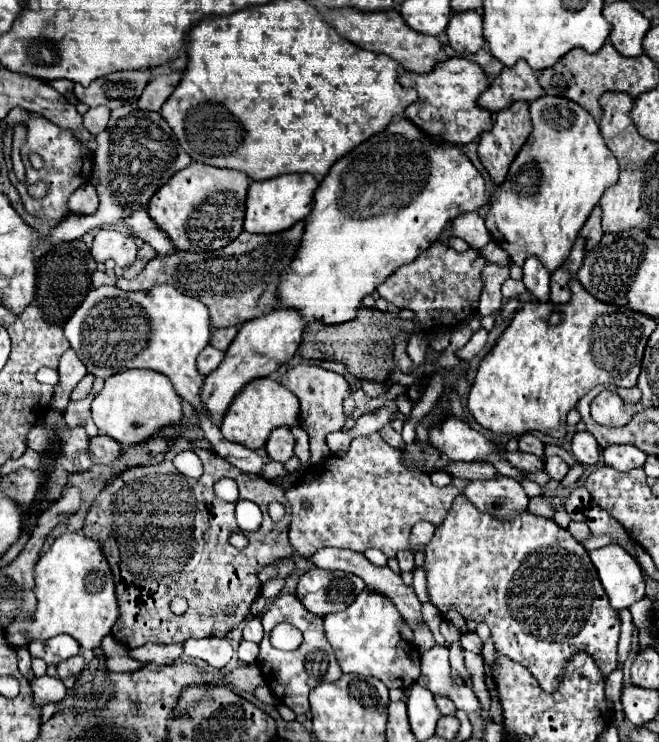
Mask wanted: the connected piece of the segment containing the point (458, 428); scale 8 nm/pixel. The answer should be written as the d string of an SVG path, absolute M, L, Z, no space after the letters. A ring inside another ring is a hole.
M448 417L438 427L430 429L428 443L452 461L480 461L482 457L498 453L492 441L458 417Z

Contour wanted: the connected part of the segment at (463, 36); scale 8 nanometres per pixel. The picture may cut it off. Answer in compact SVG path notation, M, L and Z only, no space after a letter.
M464 11L464 13L454 13L450 17L448 29L448 45L460 53L460 55L470 55L476 53L478 49L484 47L484 37L482 37L482 15L476 11Z

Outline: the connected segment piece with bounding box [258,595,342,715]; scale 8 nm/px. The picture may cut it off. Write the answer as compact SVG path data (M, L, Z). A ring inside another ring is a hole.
M280 595L276 597L278 603L288 603L288 607L270 607L268 611L260 617L262 625L264 625L264 639L260 641L260 655L258 655L258 665L264 673L266 685L272 689L274 697L288 705L296 715L306 713L310 709L308 705L308 693L316 687L316 677L320 677L320 683L324 681L334 681L340 679L342 669L334 657L334 649L330 647L330 643L326 641L324 635L324 625L322 625L322 617L308 613L302 603L294 597L294 595ZM278 623L290 623L294 627L298 627L304 635L302 645L296 651L278 651L270 645L270 631L278 625Z

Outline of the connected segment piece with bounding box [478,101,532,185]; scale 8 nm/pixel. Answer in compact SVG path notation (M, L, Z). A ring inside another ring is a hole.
M516 101L512 103L508 109L500 111L496 115L496 121L492 125L492 129L484 131L478 143L478 157L484 165L484 169L490 173L492 181L496 185L500 185L506 179L508 167L514 161L514 157L518 155L518 151L522 149L522 145L526 143L528 135L532 133L532 123L530 123L530 115L528 115L528 103L526 101Z

